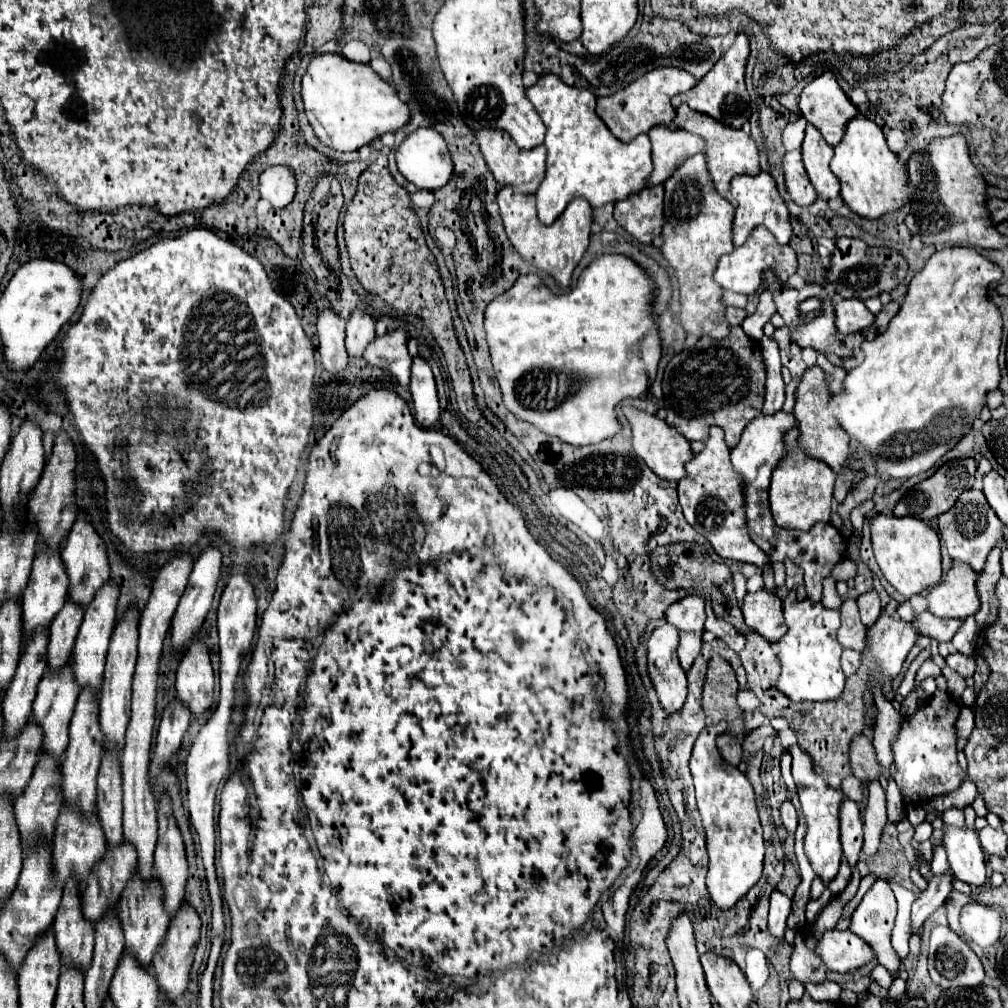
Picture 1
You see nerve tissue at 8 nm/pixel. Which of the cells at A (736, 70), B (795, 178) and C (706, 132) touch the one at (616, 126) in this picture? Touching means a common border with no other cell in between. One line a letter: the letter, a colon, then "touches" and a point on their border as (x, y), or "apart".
A: touches (680, 93)
B: apart
C: touches (675, 118)

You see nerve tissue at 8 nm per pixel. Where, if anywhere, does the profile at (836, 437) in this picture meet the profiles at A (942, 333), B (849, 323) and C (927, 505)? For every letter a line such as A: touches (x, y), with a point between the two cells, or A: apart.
A: touches (841, 429)
B: apart
C: apart

